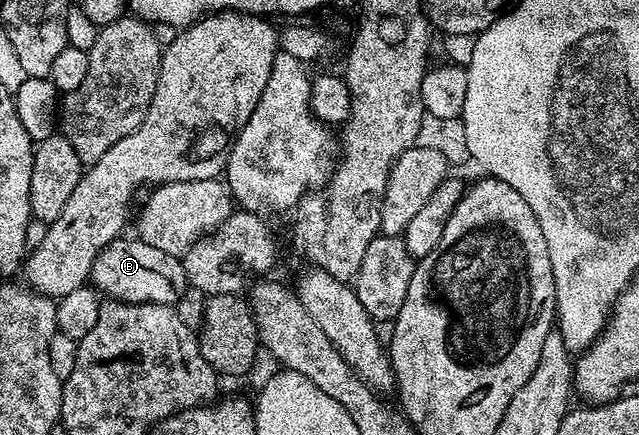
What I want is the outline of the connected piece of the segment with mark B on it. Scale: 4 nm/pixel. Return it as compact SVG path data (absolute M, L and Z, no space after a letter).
M121 236L111 242L92 265L90 282L101 295L118 302L153 302L172 306L187 289L188 281L183 261L175 254L162 252L162 248L141 242L139 237Z

